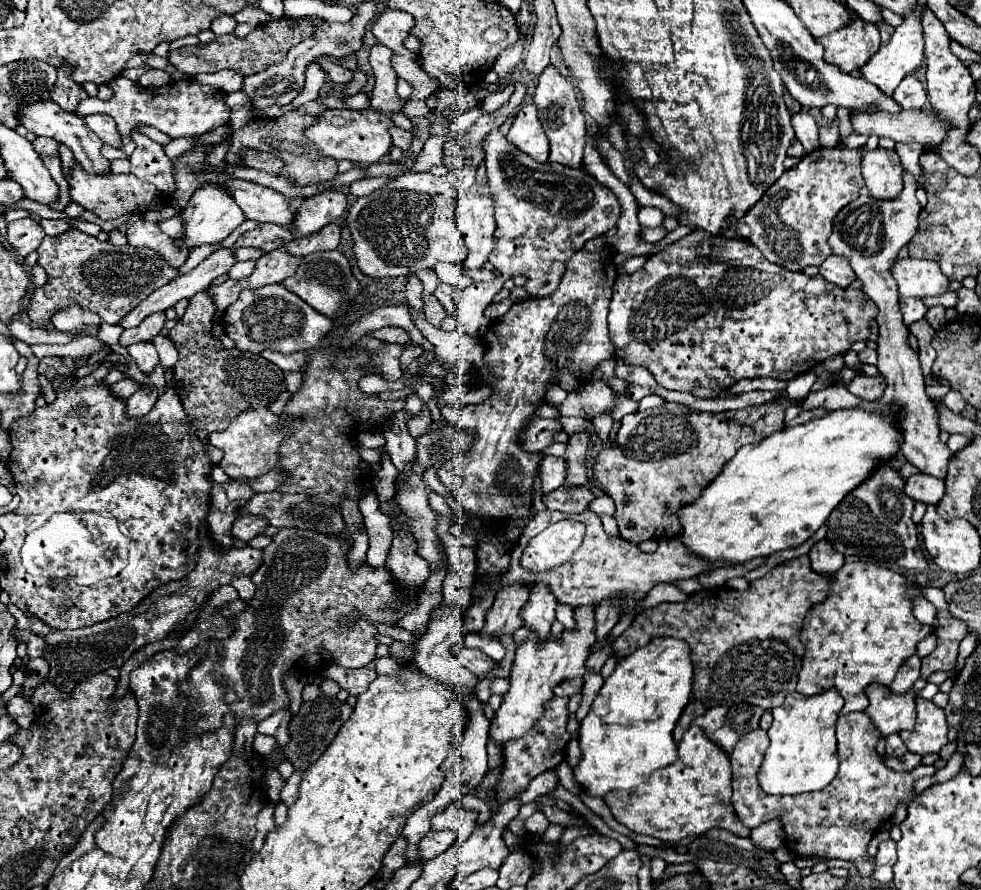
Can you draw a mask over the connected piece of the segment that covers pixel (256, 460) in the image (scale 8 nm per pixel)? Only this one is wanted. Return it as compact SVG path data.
M266 407L240 413L228 425L226 431L210 435L210 443L214 447L218 447L220 451L224 451L224 457L218 465L226 471L226 475L230 479L238 479L238 481L240 479L252 481L252 479L268 473L270 469L274 469L278 465L278 449L280 449L282 441L290 435L284 431L284 427L286 427L286 423Z

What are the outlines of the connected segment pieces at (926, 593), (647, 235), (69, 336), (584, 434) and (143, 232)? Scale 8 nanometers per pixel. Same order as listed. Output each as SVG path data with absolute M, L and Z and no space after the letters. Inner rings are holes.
M915 583L922 591L923 596L931 602L937 610L947 609L948 603L945 600L942 589L936 587L923 587Z
M642 227L642 229L640 229L640 239L646 241L646 243L658 243L664 235L666 235L666 231L664 231L662 227L656 227L656 229Z
M12 321L10 331L14 337L18 337L20 341L28 343L28 345L36 345L36 343L48 343L48 345L66 345L70 341L74 341L78 337L78 333L58 333L56 329L46 329L46 327L38 327L34 323L22 323L22 321Z
M578 431L570 435L566 443L566 481L564 487L578 487L588 481L586 473L586 455L590 447L590 433L588 431Z
M140 219L132 225L128 225L126 231L128 243L136 245L136 247L150 247L159 255L162 255L169 265L172 267L182 267L182 263L188 259L188 253L182 253L182 249L178 249L173 239L162 233L158 228L157 222Z

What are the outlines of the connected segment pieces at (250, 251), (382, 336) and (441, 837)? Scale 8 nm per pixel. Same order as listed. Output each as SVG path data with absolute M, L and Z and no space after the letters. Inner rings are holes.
M244 247L244 248L235 249L234 255L236 257L237 262L238 261L247 261L247 260L256 261L257 259L262 257L262 255L264 255L264 253L262 253L262 251L260 251L260 249L258 249L258 248ZM240 253L242 253L242 255L240 255Z
M384 327L384 329L378 329L378 331L370 331L368 335L376 337L378 341L398 343L398 345L404 345L406 341L410 341L410 335L402 327Z
M430 831L420 841L420 853L424 859L434 859L436 855L444 853L454 839L456 837L452 831Z

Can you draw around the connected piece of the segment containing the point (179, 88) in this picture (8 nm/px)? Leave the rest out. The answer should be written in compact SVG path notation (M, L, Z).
M118 75L114 81L108 83L110 89L114 91L112 99L100 101L98 97L84 99L78 105L78 115L86 113L104 113L110 115L116 121L117 129L122 137L122 151L131 155L136 145L131 137L131 132L138 125L148 125L156 127L158 131L174 137L192 137L192 135L202 135L212 131L214 127L226 125L230 117L230 107L226 105L226 93L212 87L212 85L202 85L196 79L180 79L180 81L170 81L164 87L140 87L134 81Z

